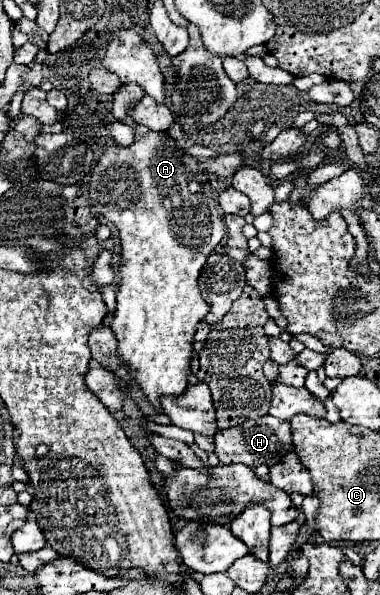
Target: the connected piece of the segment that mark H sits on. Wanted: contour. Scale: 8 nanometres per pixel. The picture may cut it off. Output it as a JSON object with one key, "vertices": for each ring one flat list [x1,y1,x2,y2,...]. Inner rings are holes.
{"vertices":[[260,416,256,420,248,420,240,426,232,426,226,430,220,430,214,436,214,446,216,446,216,456,220,464,246,464,246,466,258,466,258,464,276,464,286,452,290,452,292,446,292,434,290,434,290,424,288,420,278,420,274,416]]}

